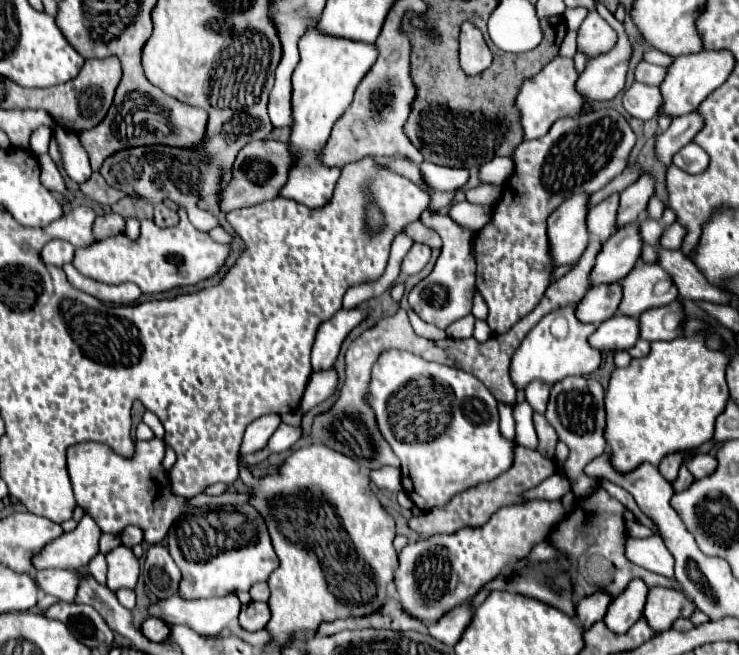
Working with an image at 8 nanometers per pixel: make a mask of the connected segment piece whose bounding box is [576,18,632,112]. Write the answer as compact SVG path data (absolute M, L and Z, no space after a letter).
M612 18L610 24L618 34L618 42L614 44L612 50L600 54L600 56L592 56L586 62L586 68L576 82L578 90L586 98L584 112L592 110L590 102L612 100L618 92L622 92L622 88L626 84L626 72L628 72L628 60L632 56L632 44L630 44L630 38L628 38L624 26L616 18Z

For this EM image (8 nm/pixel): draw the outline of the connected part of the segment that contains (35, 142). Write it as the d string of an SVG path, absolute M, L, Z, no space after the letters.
M40 126L32 132L30 136L30 146L34 152L38 154L46 154L48 152L48 144L50 144L50 138L52 138L52 130L48 126Z

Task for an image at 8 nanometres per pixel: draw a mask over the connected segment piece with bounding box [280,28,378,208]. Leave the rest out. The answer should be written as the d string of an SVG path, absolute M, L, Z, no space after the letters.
M308 30L300 42L300 62L292 76L292 108L294 108L294 126L290 134L292 150L296 164L290 172L286 186L282 188L284 198L292 198L308 208L322 208L332 198L334 186L340 178L340 168L328 168L318 162L318 152L330 136L334 122L350 106L358 82L364 78L368 68L376 62L378 50L376 44L354 42L348 38L326 36L322 30Z

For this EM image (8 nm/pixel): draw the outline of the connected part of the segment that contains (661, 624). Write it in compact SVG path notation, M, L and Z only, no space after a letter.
M654 586L650 588L650 594L648 594L644 618L648 620L652 630L664 632L672 626L676 618L692 616L694 610L696 610L694 602L682 590Z

